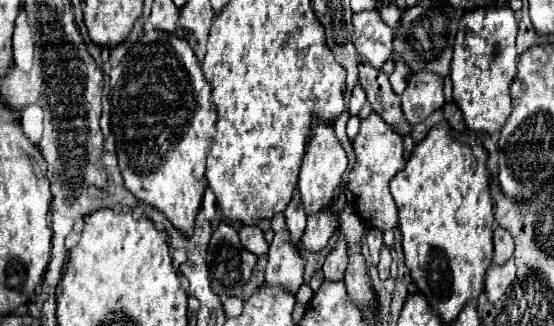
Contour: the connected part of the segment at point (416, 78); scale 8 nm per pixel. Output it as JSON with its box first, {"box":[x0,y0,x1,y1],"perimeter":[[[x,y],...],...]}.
{"box":[401,73,443,125],"perimeter":[[[415,73],[411,75],[407,89],[401,95],[403,113],[411,125],[425,121],[433,111],[441,109],[443,99],[443,77],[437,73]]]}

